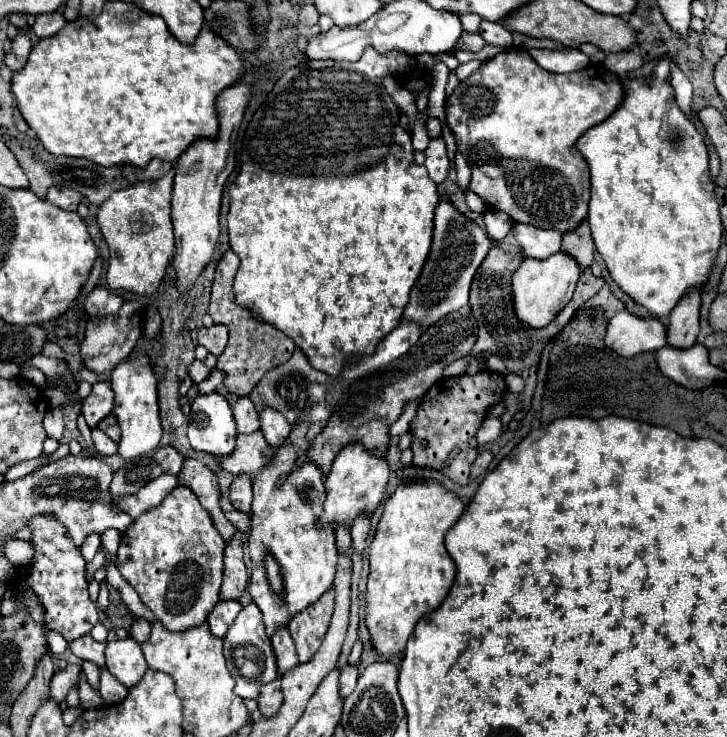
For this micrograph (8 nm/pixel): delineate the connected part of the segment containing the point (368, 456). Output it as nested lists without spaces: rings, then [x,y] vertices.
[[[358,442],[346,444],[338,452],[330,472],[326,474],[326,502],[324,502],[324,512],[320,514],[318,522],[320,524],[328,524],[328,522],[352,524],[358,512],[362,510],[374,512],[386,494],[388,476],[390,476],[390,466],[386,458],[378,458],[376,454],[366,450],[364,444],[358,444]]]

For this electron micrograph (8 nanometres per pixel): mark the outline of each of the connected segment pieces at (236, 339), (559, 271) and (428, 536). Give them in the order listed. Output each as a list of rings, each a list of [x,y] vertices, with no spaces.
[[[232,250],[222,254],[222,258],[216,266],[216,276],[214,276],[214,284],[212,284],[208,314],[214,318],[216,324],[226,324],[228,330],[230,330],[228,346],[218,356],[218,368],[224,370],[226,376],[228,376],[224,386],[230,392],[238,394],[238,396],[246,396],[246,394],[252,392],[252,388],[260,382],[260,378],[268,370],[272,370],[278,364],[284,364],[292,356],[296,346],[294,346],[294,340],[284,336],[278,328],[274,328],[268,322],[262,322],[248,308],[244,308],[236,302],[234,292],[232,292],[232,282],[234,282],[234,274],[236,274],[238,266],[240,266],[240,260]]]
[[[556,252],[546,260],[530,260],[524,258],[522,266],[512,276],[512,296],[514,296],[514,310],[520,320],[534,328],[548,326],[554,316],[568,304],[574,294],[578,276],[582,268],[578,268],[572,256],[564,256],[564,252]]]
[[[436,480],[404,482],[384,502],[384,512],[370,546],[366,590],[366,626],[380,654],[402,654],[416,622],[446,598],[454,584],[456,566],[444,548],[444,536],[460,520],[464,508],[464,502]]]

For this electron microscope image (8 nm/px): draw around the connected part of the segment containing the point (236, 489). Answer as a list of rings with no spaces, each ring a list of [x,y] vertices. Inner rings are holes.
[[[238,474],[234,482],[230,484],[230,502],[236,510],[250,514],[250,504],[252,504],[252,480],[250,476]]]

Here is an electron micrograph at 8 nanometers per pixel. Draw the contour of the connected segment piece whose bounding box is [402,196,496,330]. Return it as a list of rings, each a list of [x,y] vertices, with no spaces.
[[[442,196],[434,212],[432,248],[410,292],[410,300],[404,308],[402,322],[416,322],[422,330],[426,330],[440,318],[446,318],[450,312],[466,306],[472,278],[486,254],[490,252],[490,248],[494,248],[494,244],[496,242],[486,236],[484,228],[466,218],[446,196]]]

